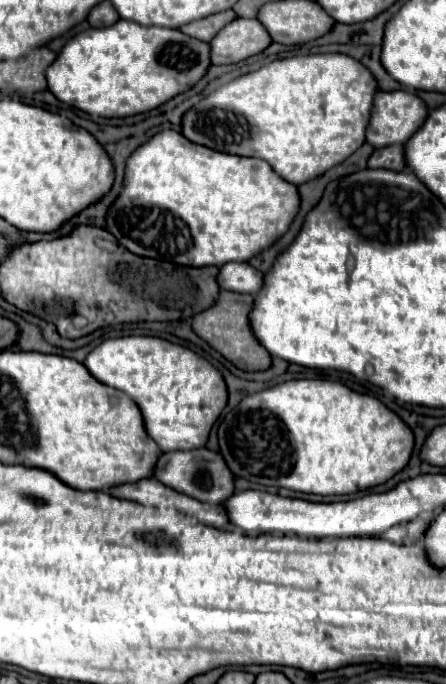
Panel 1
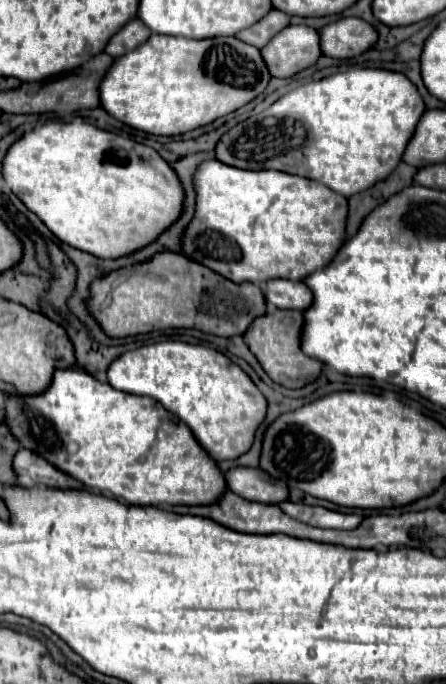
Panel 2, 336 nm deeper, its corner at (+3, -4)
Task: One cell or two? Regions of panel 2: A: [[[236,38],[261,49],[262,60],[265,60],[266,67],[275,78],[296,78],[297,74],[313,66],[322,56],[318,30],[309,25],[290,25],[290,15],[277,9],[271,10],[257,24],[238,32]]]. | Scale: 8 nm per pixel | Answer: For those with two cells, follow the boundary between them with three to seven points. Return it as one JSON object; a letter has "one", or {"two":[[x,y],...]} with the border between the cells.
{"A":{"two":[[290,25],[281,29],[261,49]]}}

